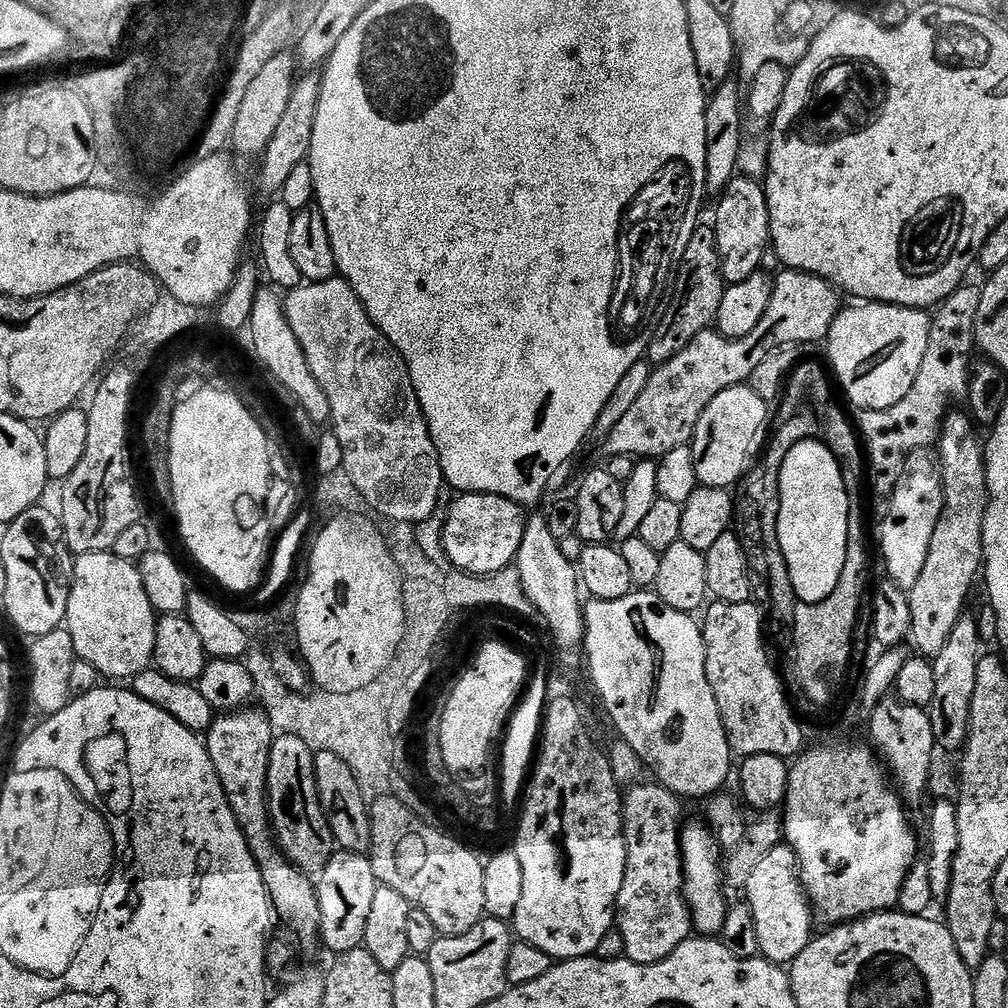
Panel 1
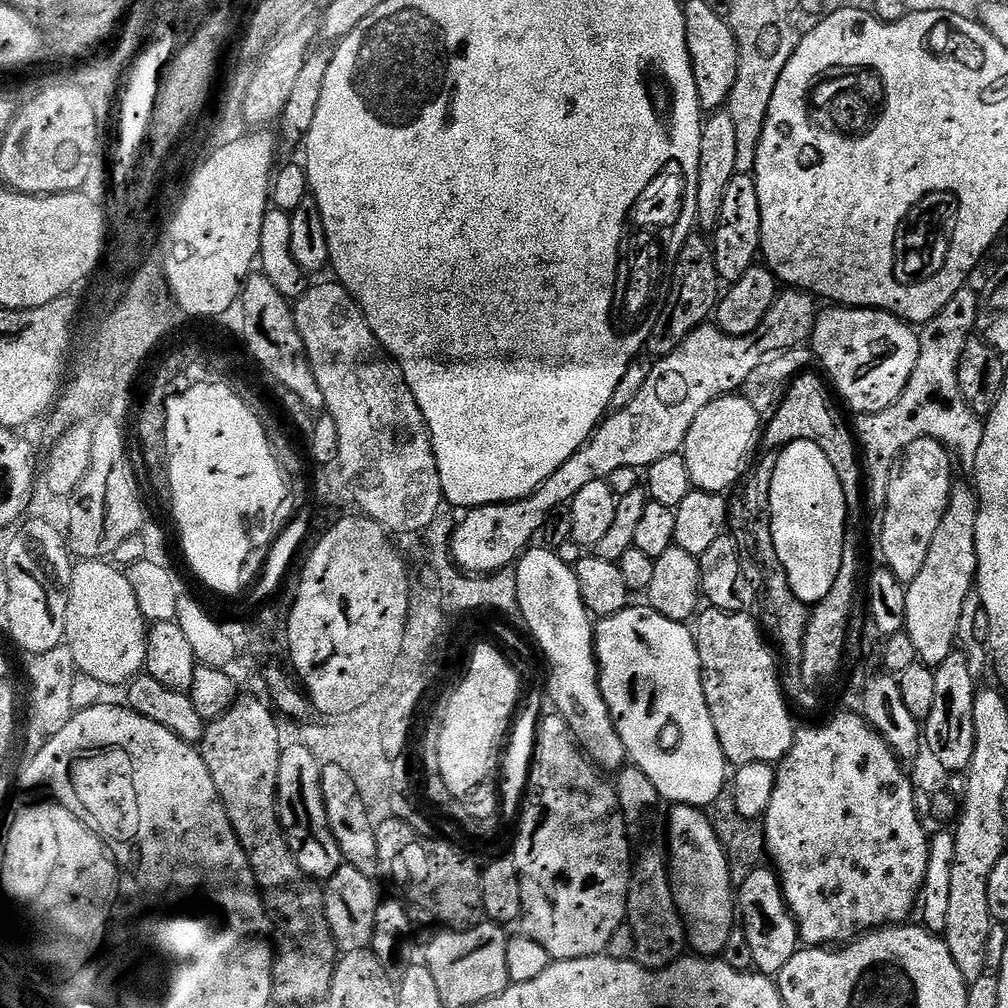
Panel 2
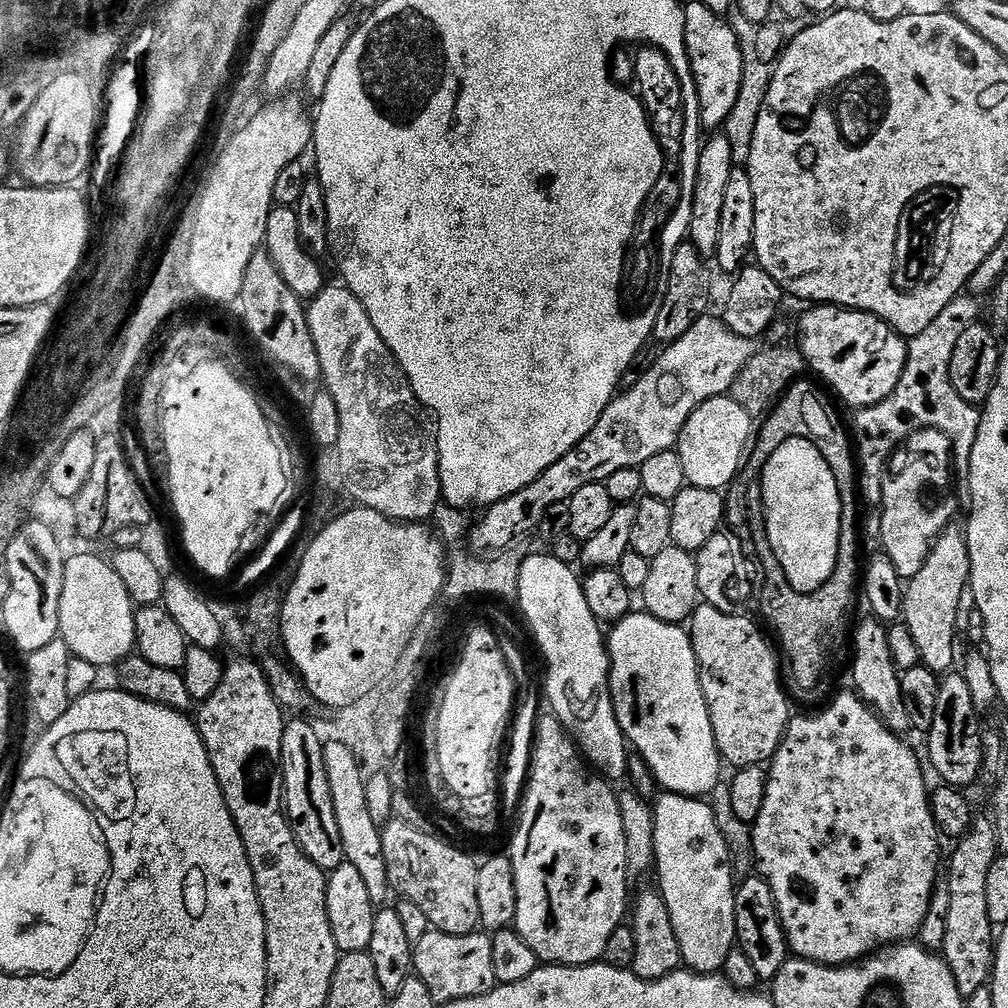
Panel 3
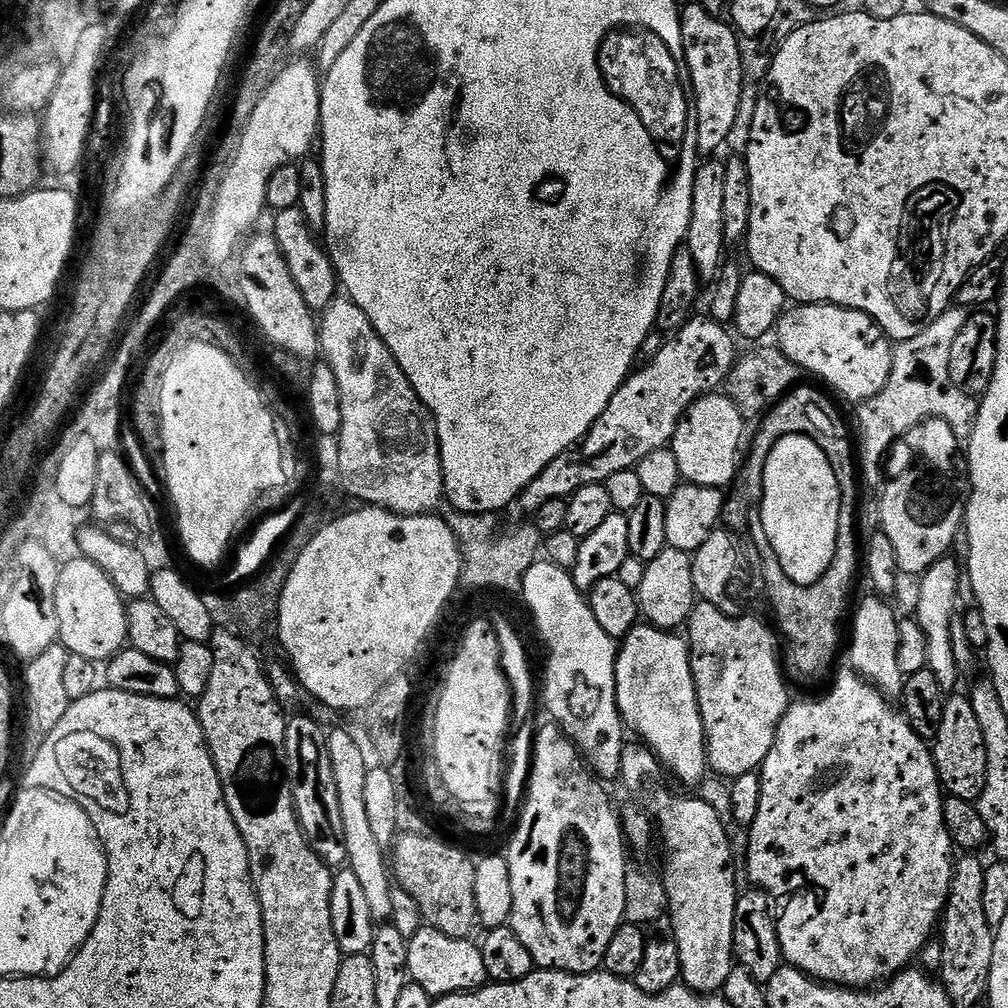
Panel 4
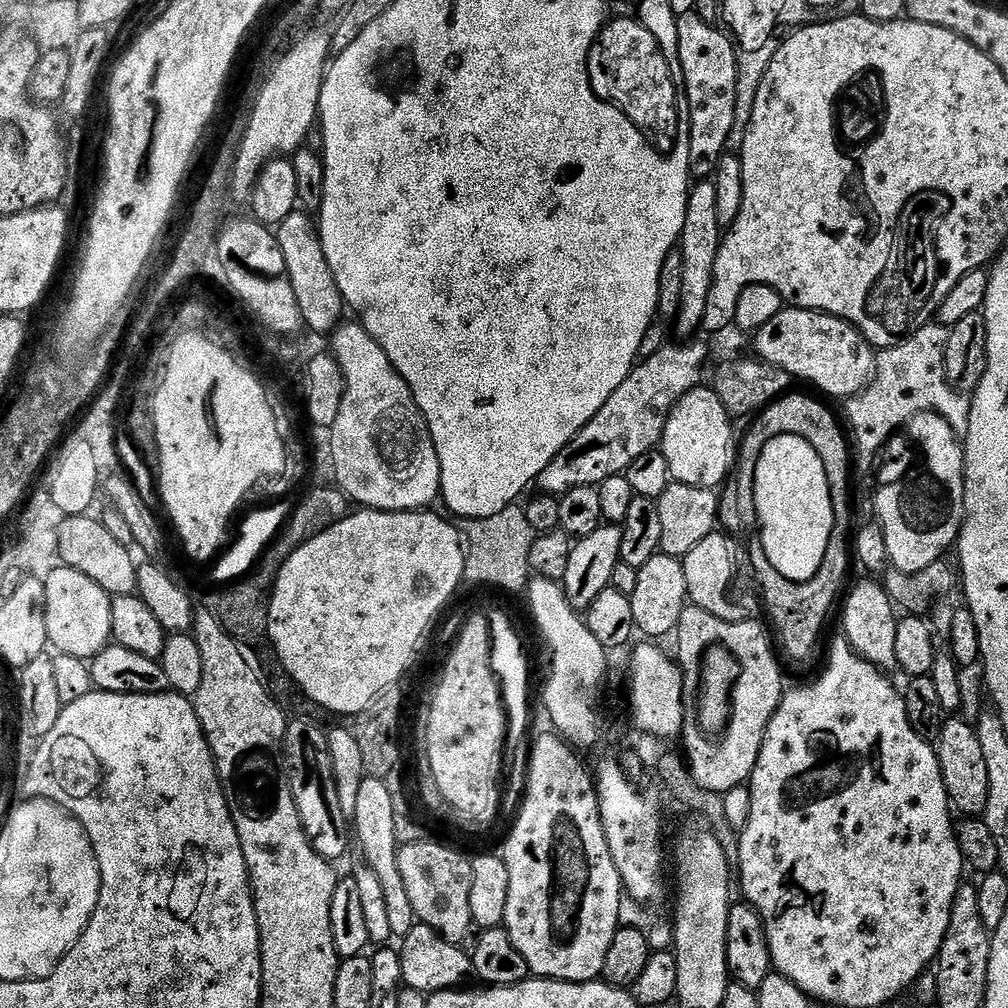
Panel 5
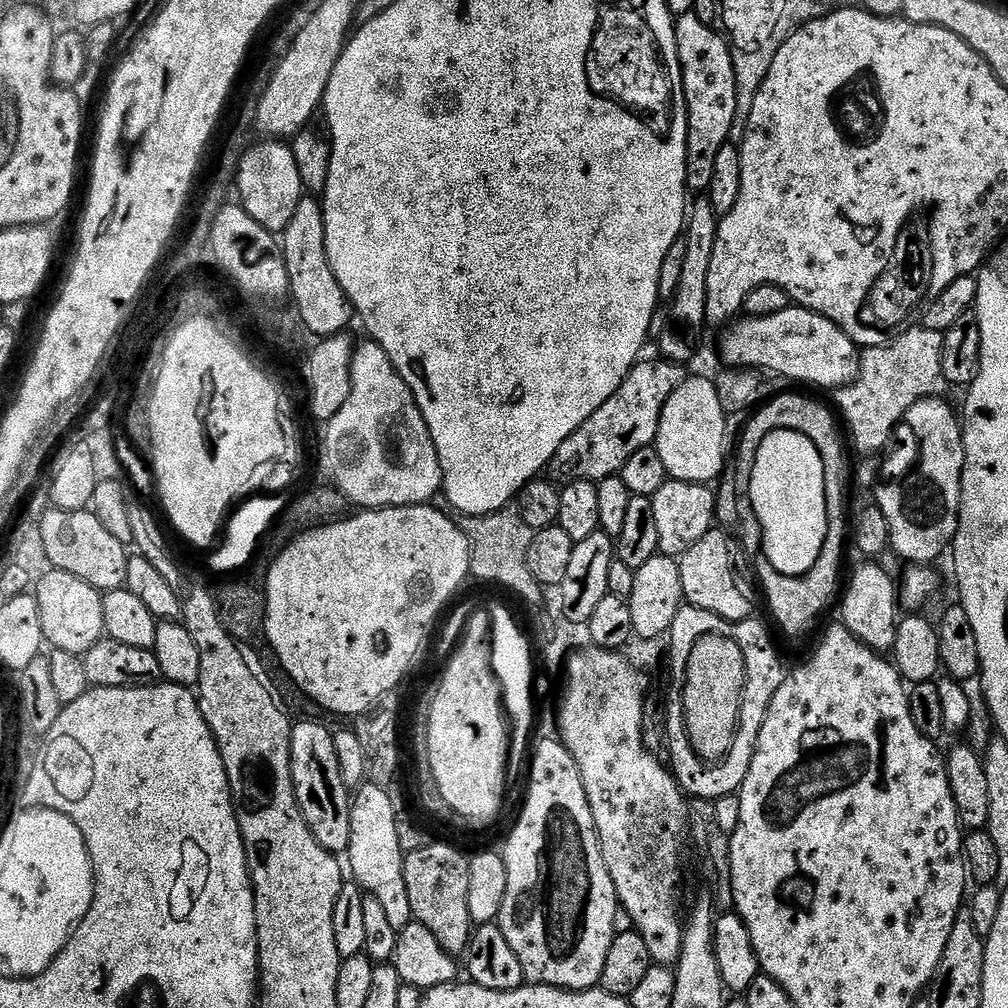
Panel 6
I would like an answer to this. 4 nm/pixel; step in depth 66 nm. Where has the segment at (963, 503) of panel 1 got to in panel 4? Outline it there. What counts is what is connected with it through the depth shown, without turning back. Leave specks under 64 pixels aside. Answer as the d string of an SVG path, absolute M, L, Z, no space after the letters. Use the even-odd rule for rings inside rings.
M945 558L934 562L919 577L920 589L916 592L916 613L914 619L920 628L926 642L927 669L932 671L938 680L938 686L944 694L951 693L956 683L962 679L958 651L952 645L952 616L957 615L956 595L958 594L958 582L962 579L962 568Z

